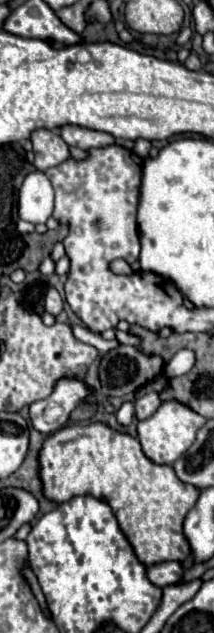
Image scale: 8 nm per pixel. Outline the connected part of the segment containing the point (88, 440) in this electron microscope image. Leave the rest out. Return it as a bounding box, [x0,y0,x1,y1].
[38,423,198,565]

